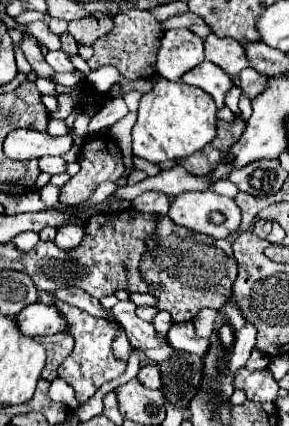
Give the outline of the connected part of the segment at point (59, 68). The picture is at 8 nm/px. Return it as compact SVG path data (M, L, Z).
M49 51L49 53L45 55L45 59L47 59L47 63L53 67L53 71L57 71L57 73L73 73L73 71L77 71L77 69L73 67L71 59L69 59L63 51Z

